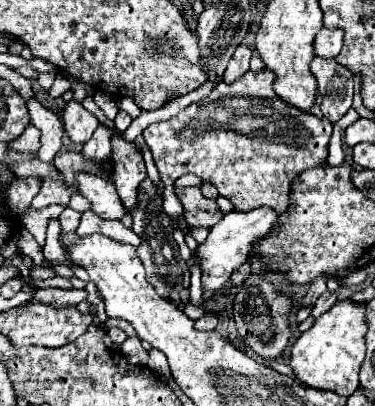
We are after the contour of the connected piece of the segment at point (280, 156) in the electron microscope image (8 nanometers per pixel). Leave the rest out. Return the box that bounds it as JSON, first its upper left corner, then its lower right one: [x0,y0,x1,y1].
[142,68,332,216]

